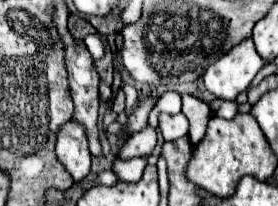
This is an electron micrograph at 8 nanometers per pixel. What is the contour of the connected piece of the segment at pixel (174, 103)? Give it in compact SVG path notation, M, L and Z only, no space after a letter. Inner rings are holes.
M166 92L160 96L160 102L152 109L149 114L148 123L154 129L158 128L157 118L162 113L177 114L181 112L182 99L178 92Z

